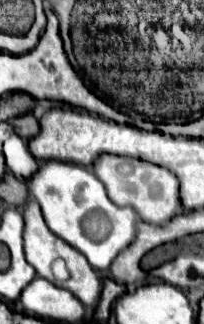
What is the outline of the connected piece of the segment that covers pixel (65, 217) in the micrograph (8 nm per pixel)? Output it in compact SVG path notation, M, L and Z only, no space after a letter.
M49 160L41 164L27 184L43 210L49 230L79 250L95 270L109 270L115 256L135 240L137 212L129 206L115 206L91 168Z

